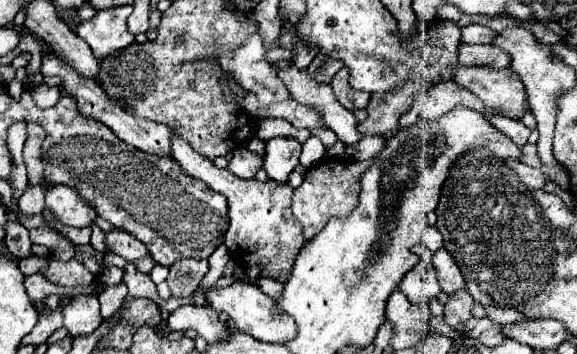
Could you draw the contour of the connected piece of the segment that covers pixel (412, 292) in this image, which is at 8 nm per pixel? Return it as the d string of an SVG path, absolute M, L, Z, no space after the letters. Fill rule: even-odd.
M419 243L413 247L415 255L419 257L417 265L403 277L403 281L399 283L399 289L413 301L413 303L419 303L419 305L429 305L437 293L441 291L439 283L437 283L437 273L433 269L433 263L431 263L431 251Z

